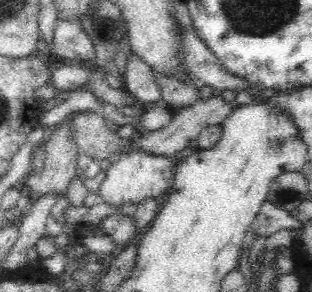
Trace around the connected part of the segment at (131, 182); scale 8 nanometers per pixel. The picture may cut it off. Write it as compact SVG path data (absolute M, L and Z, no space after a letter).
M129 148L109 166L105 179L99 185L101 201L121 209L127 203L138 204L145 198L156 199L172 187L174 169L173 158L165 154L153 154L137 148Z

